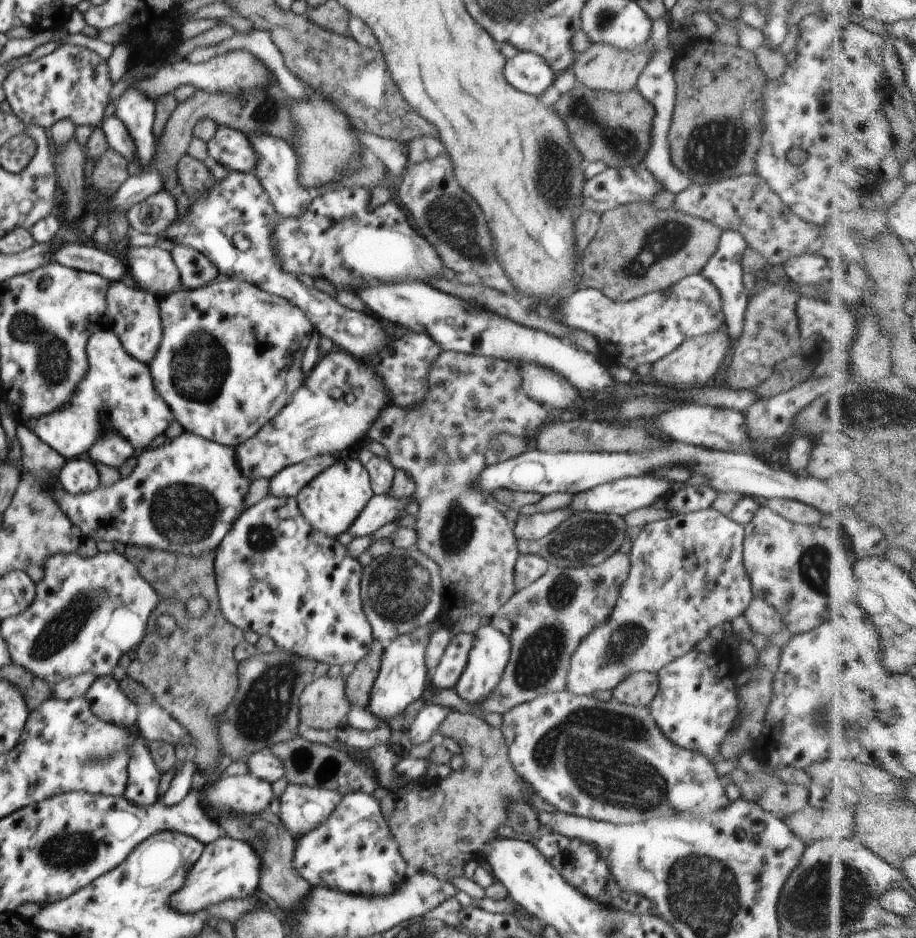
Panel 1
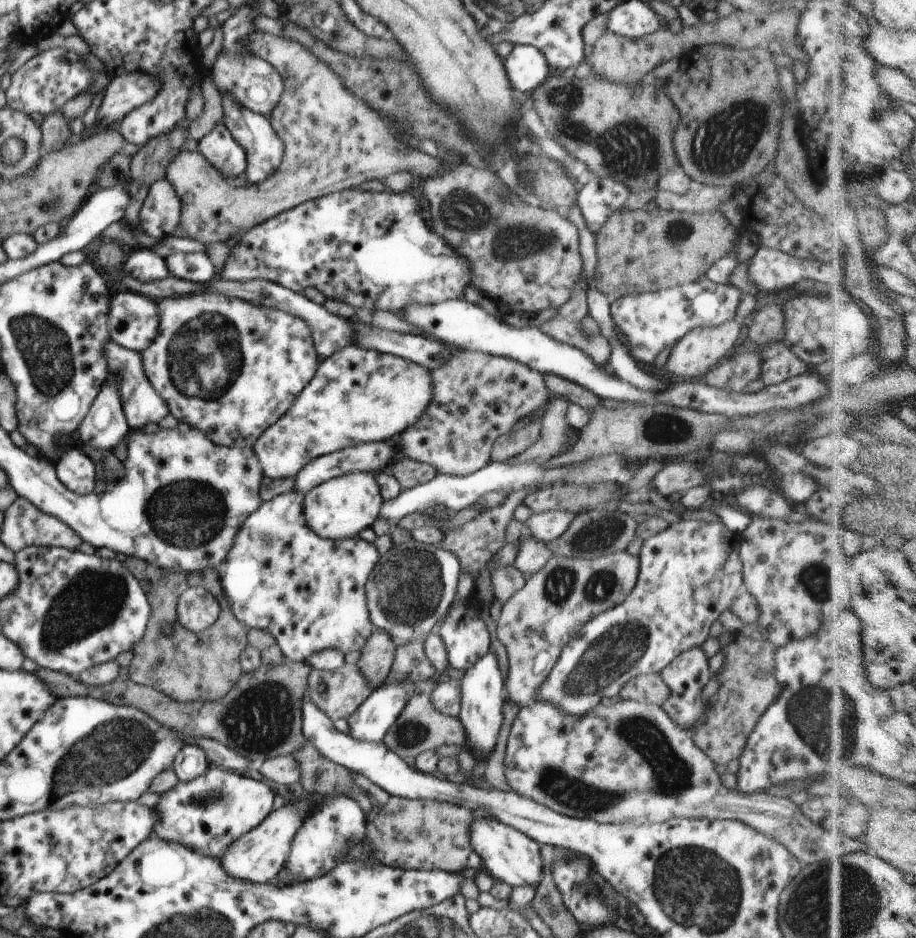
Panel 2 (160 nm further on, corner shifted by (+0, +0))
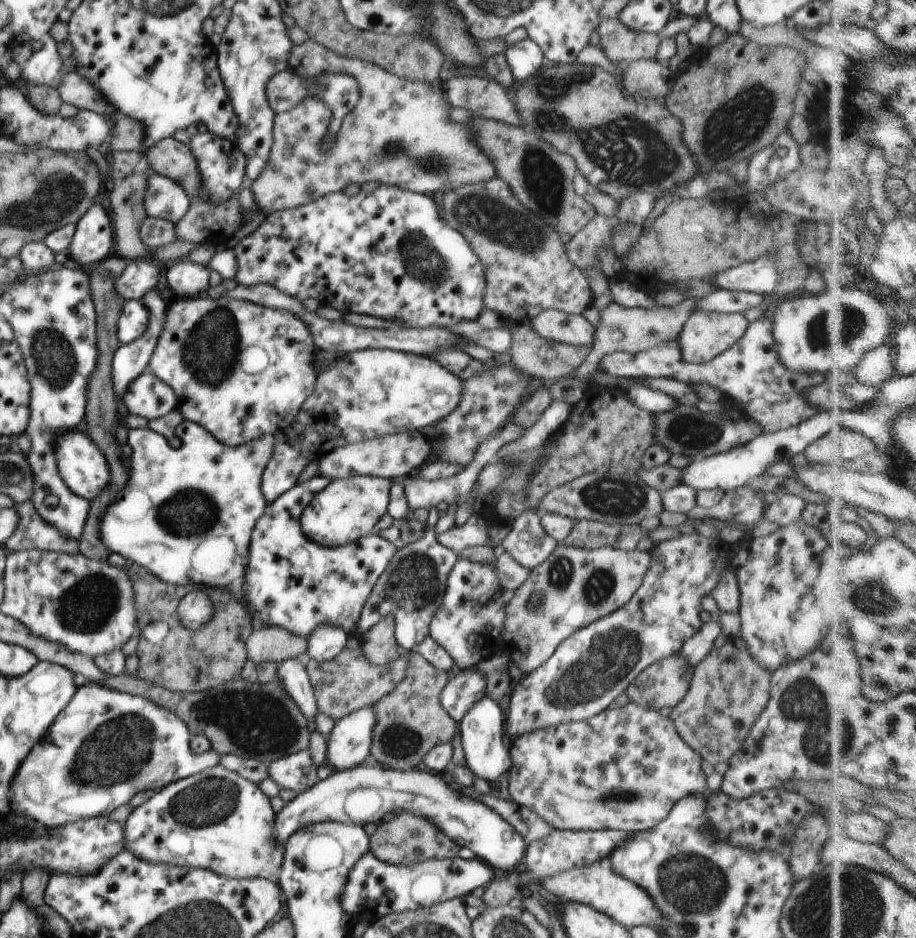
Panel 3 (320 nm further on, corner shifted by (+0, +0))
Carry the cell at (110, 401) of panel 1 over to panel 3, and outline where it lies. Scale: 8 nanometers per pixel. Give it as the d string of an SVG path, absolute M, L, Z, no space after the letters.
M146 371L123 392L121 404L125 413L152 420L176 408L177 400L172 387Z

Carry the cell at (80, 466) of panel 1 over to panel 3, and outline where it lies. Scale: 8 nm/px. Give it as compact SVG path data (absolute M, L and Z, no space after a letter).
M77 429L58 435L54 452L60 476L74 494L93 501L109 485L111 472L106 457L86 432Z

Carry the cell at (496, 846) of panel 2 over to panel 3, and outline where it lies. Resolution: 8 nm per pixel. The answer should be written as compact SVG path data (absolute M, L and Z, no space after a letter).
M364 764L331 774L306 791L297 793L295 799L276 815L275 839L284 848L293 832L312 823L330 821L363 827L369 822L378 825L402 811L436 824L460 848L470 848L478 859L496 870L497 875L506 876L514 870L527 850L527 842L505 818L482 801L452 790L440 776L419 768L403 771Z

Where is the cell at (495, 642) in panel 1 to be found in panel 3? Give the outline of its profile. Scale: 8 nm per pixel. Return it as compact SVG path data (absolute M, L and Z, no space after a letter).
M487 696L477 701L459 722L460 736L465 754L465 766L474 777L484 778L488 782L501 780L512 768L513 762L509 744L505 740L504 710L498 702Z

